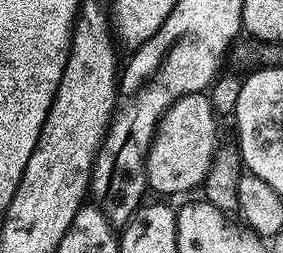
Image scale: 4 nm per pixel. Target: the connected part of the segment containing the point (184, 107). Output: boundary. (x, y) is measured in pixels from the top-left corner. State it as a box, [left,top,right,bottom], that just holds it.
[143,93,217,197]

